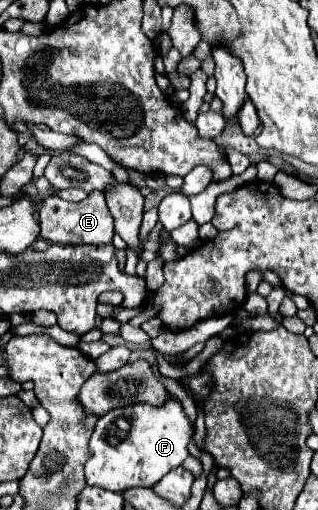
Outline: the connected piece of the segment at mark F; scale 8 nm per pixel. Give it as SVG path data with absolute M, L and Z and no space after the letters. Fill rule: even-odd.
M175 398L167 400L165 406L159 406L159 408L149 404L135 404L121 410L111 410L97 420L97 426L93 430L93 436L89 442L91 458L85 462L85 482L87 486L97 486L117 494L123 494L129 488L153 488L165 474L169 474L169 470L181 466L181 462L189 456L187 444L189 444L191 432L193 428L189 426L189 418L185 416L183 406ZM121 418L129 420L127 434L121 434Z

